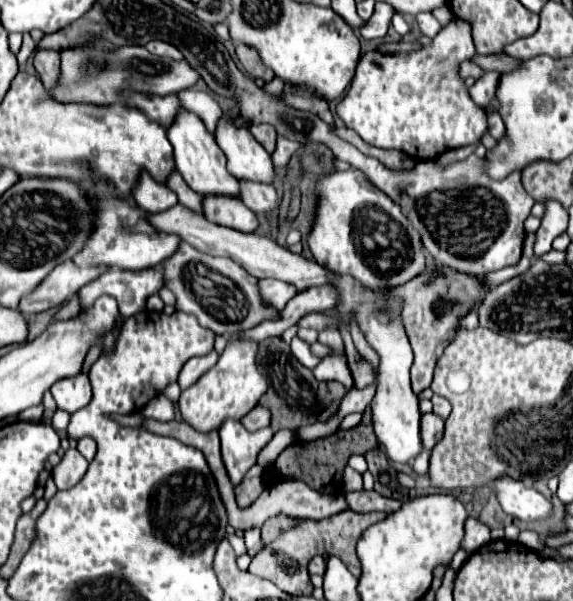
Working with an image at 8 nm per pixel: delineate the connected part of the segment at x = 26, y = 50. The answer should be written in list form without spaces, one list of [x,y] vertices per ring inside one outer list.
[[[23,35],[23,45],[21,45],[21,51],[17,53],[17,61],[19,61],[19,65],[25,65],[27,59],[33,55],[33,51],[35,51],[35,43],[33,43],[33,39],[31,39],[29,35]]]

